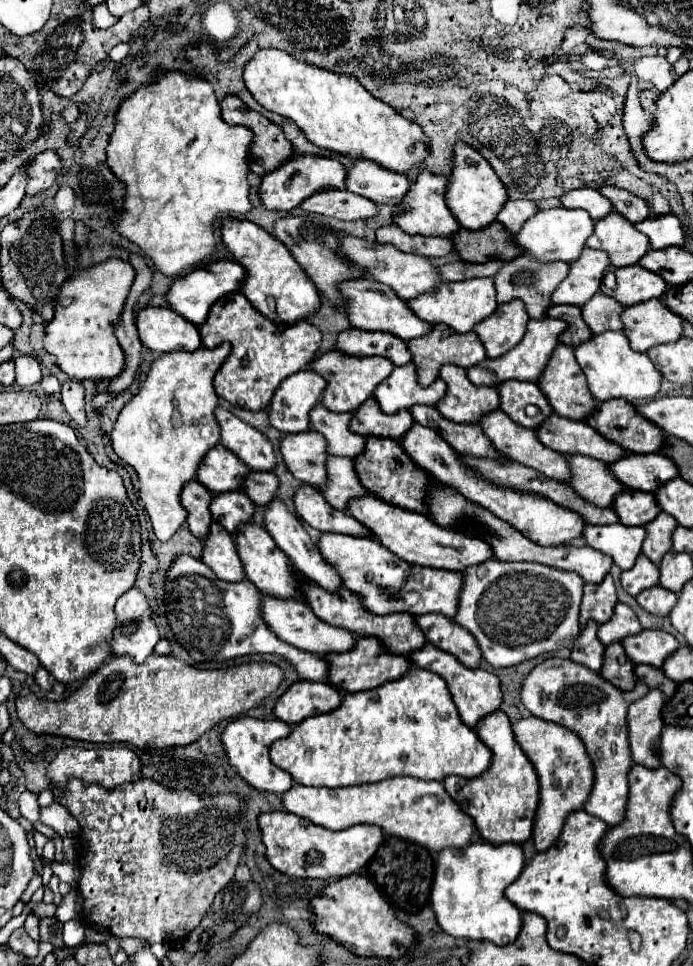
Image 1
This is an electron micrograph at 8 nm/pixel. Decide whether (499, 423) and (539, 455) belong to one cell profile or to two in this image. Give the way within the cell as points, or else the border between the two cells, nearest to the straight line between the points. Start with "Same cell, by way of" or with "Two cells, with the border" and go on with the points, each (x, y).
Same cell, by way of (515, 441)

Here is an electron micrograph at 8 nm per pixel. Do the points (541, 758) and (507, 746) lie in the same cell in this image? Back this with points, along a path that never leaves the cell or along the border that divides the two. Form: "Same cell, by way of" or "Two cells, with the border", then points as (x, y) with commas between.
Two cells, with the border (512, 723), (514, 738), (526, 753), (532, 766), (534, 766), (540, 783), (540, 799), (531, 837)

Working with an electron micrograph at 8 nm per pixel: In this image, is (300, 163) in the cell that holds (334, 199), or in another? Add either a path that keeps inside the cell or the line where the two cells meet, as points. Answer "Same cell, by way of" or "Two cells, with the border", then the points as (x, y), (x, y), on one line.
Two cells, with the border (301, 205), (302, 202), (305, 202), (306, 198), (309, 198), (310, 196), (312, 196), (312, 194), (317, 194), (318, 192), (324, 190), (345, 189)

